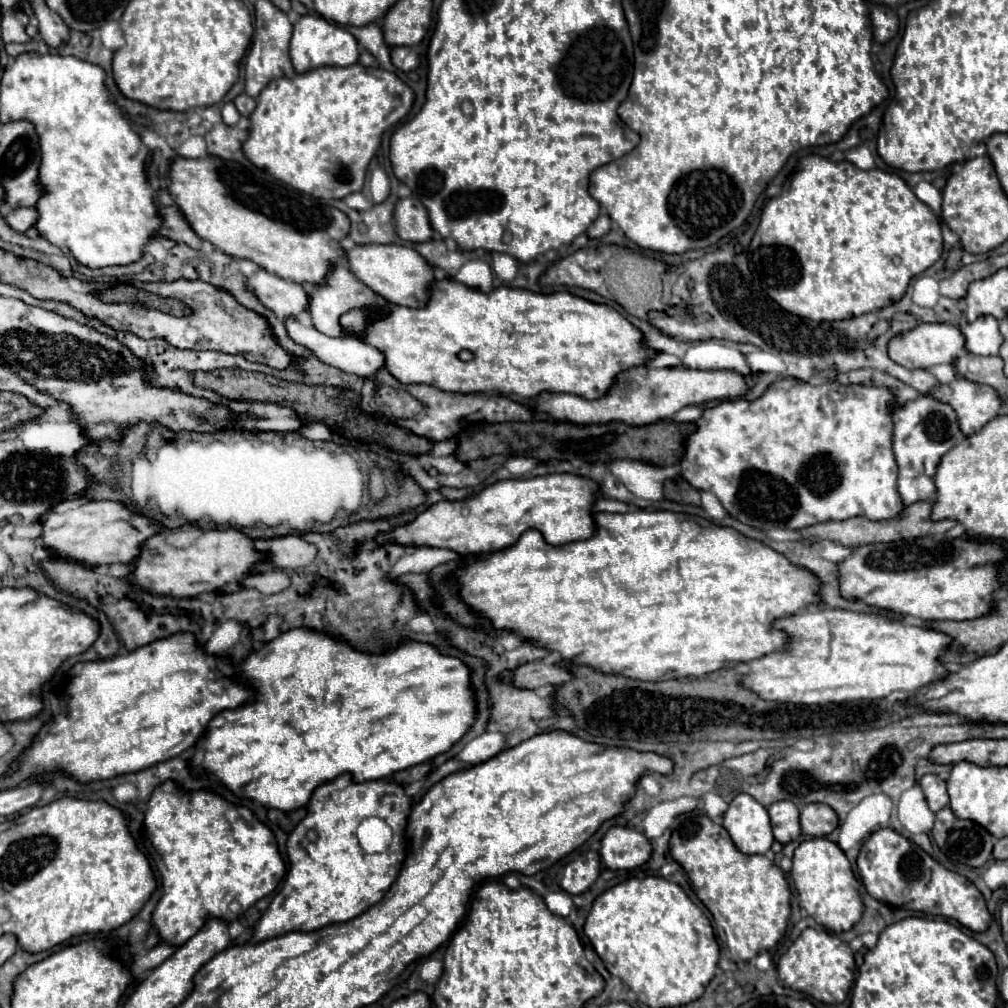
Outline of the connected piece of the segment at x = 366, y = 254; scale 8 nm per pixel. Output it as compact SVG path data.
M367 244L357 246L347 252L347 260L351 264L353 274L365 282L369 288L373 288L377 294L387 298L391 304L397 306L425 306L425 286L433 282L435 268L417 254L417 250L399 246L399 244Z

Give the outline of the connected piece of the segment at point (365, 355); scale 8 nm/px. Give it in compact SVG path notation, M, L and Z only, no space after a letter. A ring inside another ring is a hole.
M287 318L289 336L313 350L325 364L331 364L343 372L351 372L363 378L373 376L381 368L381 354L373 350L367 342L357 338L329 338L313 326L303 326L295 318Z

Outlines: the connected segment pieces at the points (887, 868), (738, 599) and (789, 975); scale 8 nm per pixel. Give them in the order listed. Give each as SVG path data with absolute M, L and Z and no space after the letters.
M893 828L875 830L861 846L856 865L869 896L879 902L889 906L905 906L909 910L919 910L933 916L945 916L973 932L983 932L991 924L985 898L971 880L943 868L921 846L907 840Z
M631 510L627 514L601 512L595 516L595 522L597 522L597 532L587 540L569 542L563 546L551 546L543 540L543 536L537 530L527 530L521 534L517 544L509 546L507 550L495 552L485 560L475 560L475 562L471 560L467 568L457 572L457 582L461 586L463 600L473 610L479 610L485 616L489 616L495 628L509 628L539 646L561 652L565 660L571 660L575 664L589 664L591 668L603 674L623 674L629 678L651 680L651 682L661 682L665 678L711 674L717 672L719 668L725 668L727 662L749 662L753 658L763 658L773 650L781 650L781 646L785 646L785 634L781 634L781 630L773 630L773 622L777 618L793 616L807 606L821 604L821 580L809 568L789 562L783 554L775 552L773 548L769 548L759 540L743 536L735 528L717 526L715 522L701 516L691 516L683 512L665 512L665 510L655 510L655 512Z
M807 928L779 958L777 972L779 980L789 988L805 992L825 1004L841 1004L847 998L855 980L855 960L849 944L841 938L827 930Z

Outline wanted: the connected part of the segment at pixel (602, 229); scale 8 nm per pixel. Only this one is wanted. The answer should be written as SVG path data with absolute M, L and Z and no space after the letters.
M603 212L603 214L589 226L587 234L589 234L589 238L601 238L603 234L609 232L609 228L611 228L611 218Z

